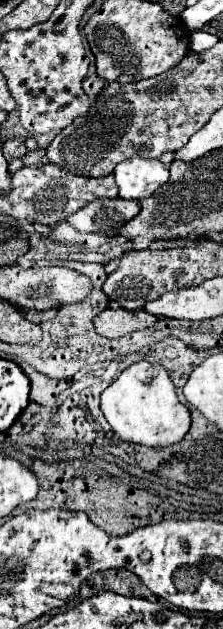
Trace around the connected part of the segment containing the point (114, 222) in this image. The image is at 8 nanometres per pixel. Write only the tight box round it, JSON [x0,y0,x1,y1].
[67,198,141,234]

